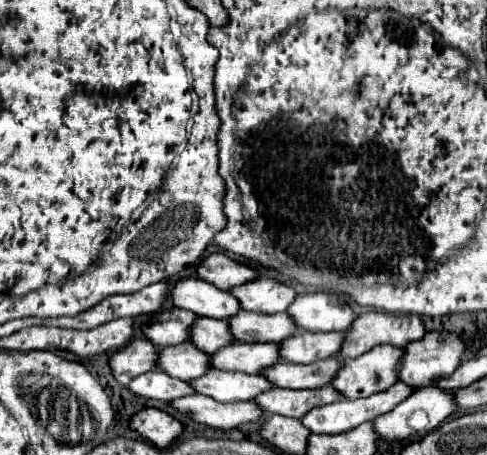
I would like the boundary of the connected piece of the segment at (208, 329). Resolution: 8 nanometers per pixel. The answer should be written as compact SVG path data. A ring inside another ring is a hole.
M200 318L200 320L196 320L196 324L190 330L190 342L196 348L212 354L212 352L218 352L220 348L224 348L224 344L230 344L236 340L228 328L228 322Z

